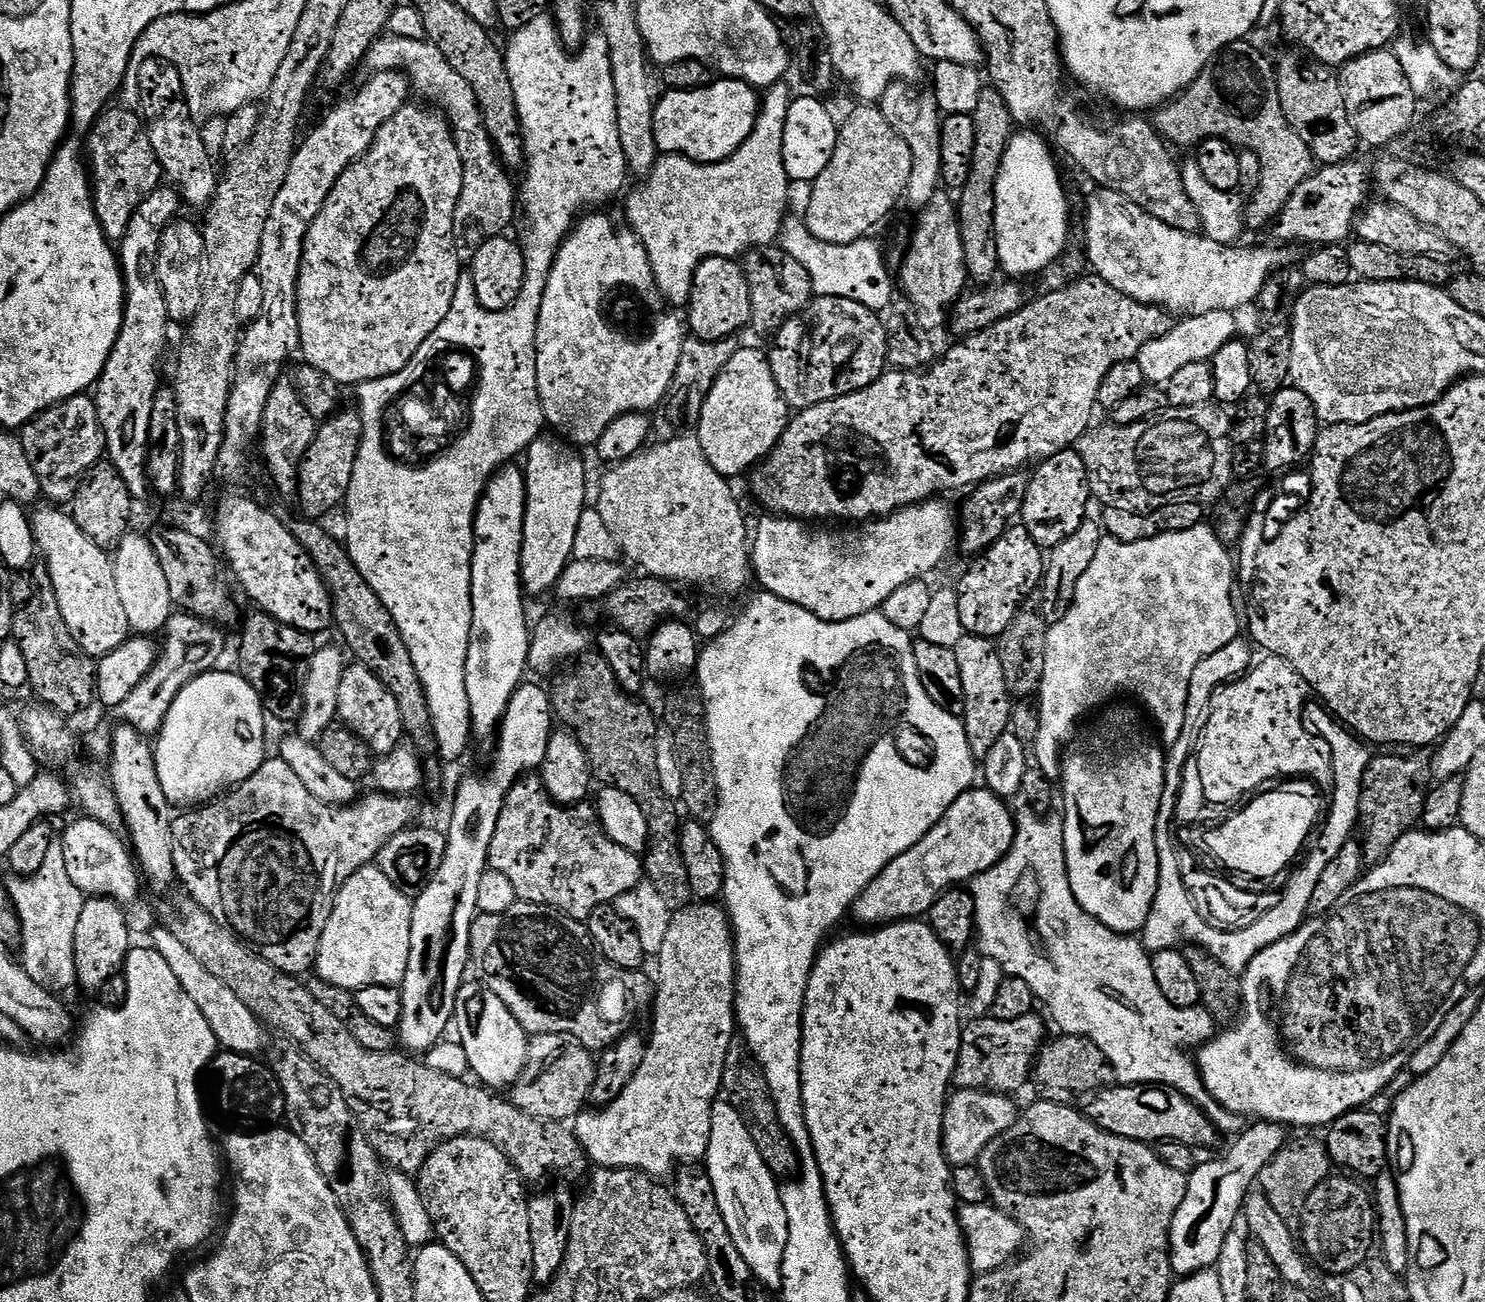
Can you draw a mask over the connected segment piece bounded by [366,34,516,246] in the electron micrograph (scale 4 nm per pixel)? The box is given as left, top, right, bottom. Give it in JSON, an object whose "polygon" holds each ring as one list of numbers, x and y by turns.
{"polygon":[[385,34,373,44,372,49,368,51,366,61,367,67,372,67,373,73,378,72,403,72,408,77,411,87,416,88,425,96,429,105,435,106,437,109,444,110,448,104,447,115,450,117,451,123,455,125,456,145,460,148,460,157,464,163,464,186,460,201,456,207,456,223,459,231,466,239,472,243,472,246,479,246,485,240,495,240,498,236,503,236,509,230,512,219,516,216,516,188,512,185,509,169,505,168,489,135,484,129,484,117,480,114,480,106,475,102,464,104,464,100,460,96,452,96,448,100,448,84,464,84,462,74,458,74,454,70,454,66,450,66,450,62,446,62,446,58,442,54,442,50,435,48,427,39,411,40,410,38,398,38,391,34]]}

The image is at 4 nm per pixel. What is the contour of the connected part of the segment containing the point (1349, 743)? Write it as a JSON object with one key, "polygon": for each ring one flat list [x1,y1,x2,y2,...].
{"polygon":[[1309,703,1307,705,1306,720,1315,729,1318,736,1318,731,1320,731,1321,737,1319,736,1319,739,1326,745,1327,751,1332,757,1332,773,1336,779,1336,785,1334,786,1332,809,1328,815,1324,831,1320,833,1320,841,1314,846,1314,850,1308,856,1308,861,1303,867,1303,871,1309,873,1306,878,1306,888,1310,894,1314,894,1318,890,1320,877,1333,862,1341,859,1340,851,1343,850,1344,843,1351,838,1352,831,1354,833,1357,831,1360,818,1362,782,1364,781,1364,775,1368,769,1368,761,1370,759,1370,752,1367,752,1369,749,1345,725,1341,724,1328,711,1327,707,1321,706,1319,703,1316,704]]}

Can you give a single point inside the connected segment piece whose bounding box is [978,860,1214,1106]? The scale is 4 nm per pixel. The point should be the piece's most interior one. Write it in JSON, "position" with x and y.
{"position":[1098,983]}

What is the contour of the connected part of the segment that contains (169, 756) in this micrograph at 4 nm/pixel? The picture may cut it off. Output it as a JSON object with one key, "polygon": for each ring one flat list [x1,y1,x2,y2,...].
{"polygon":[[220,671,204,672,180,691,164,719,164,725,155,737,158,780,162,782,162,790,166,790,166,798,173,806,203,806,217,799,254,775,269,755,269,721,266,719,264,701,243,675,236,673,235,676,232,672]]}

